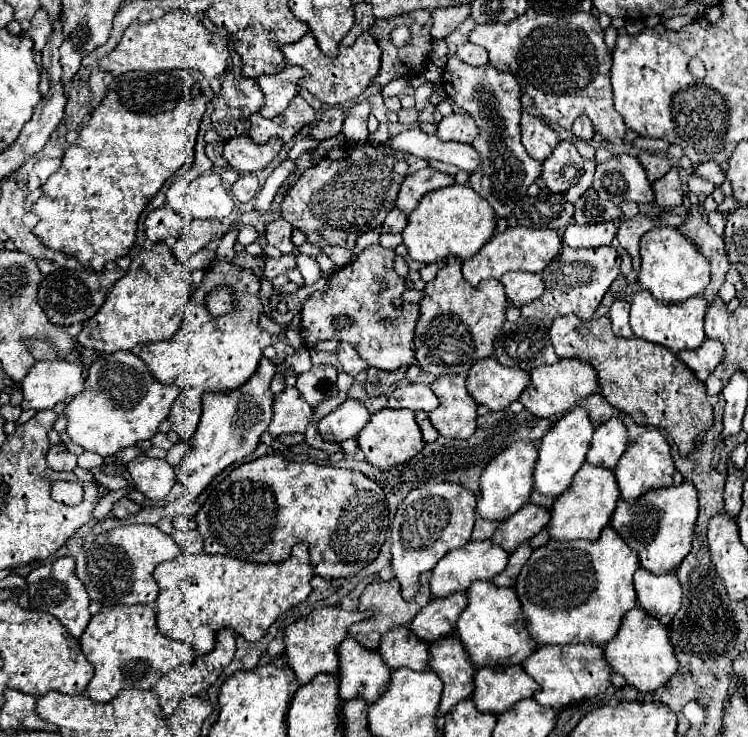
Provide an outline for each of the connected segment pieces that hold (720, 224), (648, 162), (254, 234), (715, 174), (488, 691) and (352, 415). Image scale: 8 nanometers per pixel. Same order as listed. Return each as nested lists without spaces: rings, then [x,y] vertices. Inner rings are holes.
[[[714,211],[714,213],[710,213],[710,215],[708,215],[708,221],[710,221],[710,225],[712,225],[718,233],[722,233],[722,231],[724,231],[724,223],[726,223],[726,217],[728,217],[730,213],[732,213],[732,211],[728,211],[728,213]]]
[[[640,153],[638,159],[640,159],[650,183],[654,183],[660,177],[664,177],[670,171],[670,167],[672,167],[670,161],[664,155],[658,155],[658,153]]]
[[[244,225],[238,233],[238,243],[242,245],[248,245],[248,243],[254,243],[258,239],[258,231],[252,227],[252,225]]]
[[[704,163],[704,165],[698,165],[696,167],[696,175],[700,175],[702,179],[708,179],[712,181],[714,185],[720,185],[726,177],[724,177],[724,171],[716,165],[716,163]]]
[[[522,665],[500,669],[478,669],[474,675],[472,701],[484,713],[504,713],[522,699],[532,697],[538,685],[524,673]]]
[[[346,399],[336,411],[320,419],[318,431],[326,443],[342,443],[350,437],[356,437],[368,419],[370,413],[360,401]]]

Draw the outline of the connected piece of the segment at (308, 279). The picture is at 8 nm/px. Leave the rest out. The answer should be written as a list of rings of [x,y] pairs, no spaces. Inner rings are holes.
[[[300,253],[300,255],[296,257],[296,267],[298,267],[298,271],[300,271],[302,277],[304,277],[302,287],[310,287],[310,285],[314,285],[314,283],[320,279],[320,267],[318,267],[316,259],[310,257],[310,255]]]

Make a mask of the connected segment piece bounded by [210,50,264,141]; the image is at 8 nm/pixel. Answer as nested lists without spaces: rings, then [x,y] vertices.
[[[233,50],[231,54],[232,69],[226,71],[226,75],[224,75],[224,79],[222,79],[222,87],[220,87],[220,91],[214,95],[214,101],[212,101],[214,111],[212,111],[212,115],[210,115],[214,131],[216,131],[222,139],[226,139],[226,141],[232,139],[232,137],[236,137],[236,135],[246,133],[246,131],[248,131],[248,125],[250,125],[250,115],[256,113],[256,111],[260,111],[260,105],[264,103],[264,95],[262,95],[262,89],[258,87],[256,79],[244,77],[242,71],[240,71],[242,68],[240,56],[235,50]]]

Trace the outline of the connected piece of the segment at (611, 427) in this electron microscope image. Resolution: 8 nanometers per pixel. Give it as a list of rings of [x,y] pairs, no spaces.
[[[614,417],[614,419],[596,427],[586,461],[596,467],[614,469],[620,455],[626,451],[626,447],[628,447],[626,427],[620,419]]]

